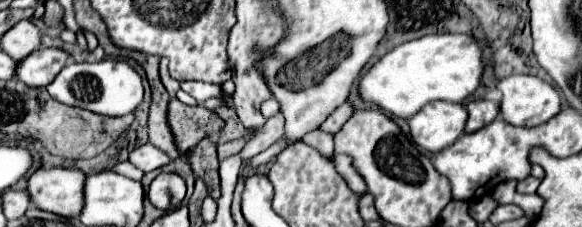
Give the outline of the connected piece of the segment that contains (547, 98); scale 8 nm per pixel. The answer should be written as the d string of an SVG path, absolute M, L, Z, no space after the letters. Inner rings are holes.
M508 76L498 82L502 90L502 118L514 126L540 126L562 110L560 92L536 76Z

